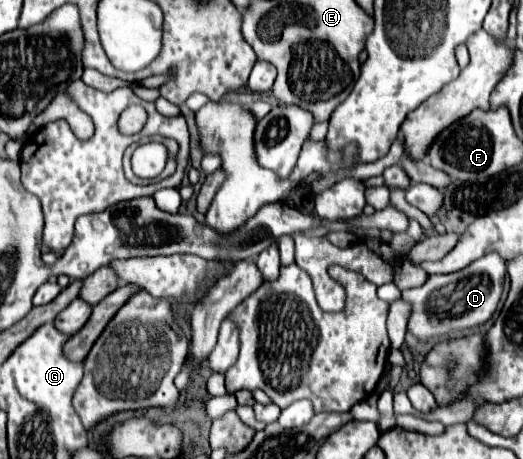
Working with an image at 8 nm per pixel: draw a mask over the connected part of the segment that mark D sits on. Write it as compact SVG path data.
M490 252L460 272L444 274L444 276L430 276L424 286L412 288L402 292L402 298L408 300L412 308L412 316L408 320L408 330L420 338L440 338L450 336L458 330L478 328L490 320L496 312L506 276L506 262L498 252Z

